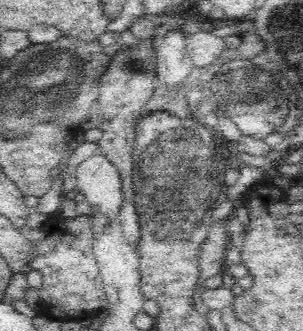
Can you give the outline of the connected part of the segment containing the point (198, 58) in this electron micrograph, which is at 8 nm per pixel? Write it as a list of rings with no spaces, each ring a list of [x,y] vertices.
[[[196,33],[186,39],[186,54],[194,67],[213,65],[225,51],[224,41],[212,36],[211,33]]]

